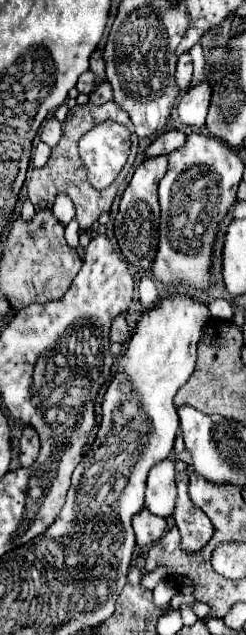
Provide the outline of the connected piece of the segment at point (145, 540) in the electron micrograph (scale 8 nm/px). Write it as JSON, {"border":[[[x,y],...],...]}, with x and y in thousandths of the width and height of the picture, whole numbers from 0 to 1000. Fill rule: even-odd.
{"border":[[[573,802],[557,811],[541,811],[541,833],[557,843],[557,858],[589,861],[614,858],[622,852],[646,852],[671,839],[679,820],[606,808],[606,802]]]}

